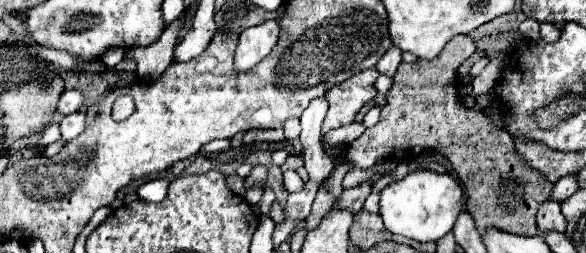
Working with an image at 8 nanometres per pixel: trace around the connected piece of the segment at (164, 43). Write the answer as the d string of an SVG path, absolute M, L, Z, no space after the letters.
M179 18L173 20L165 28L161 38L151 46L125 50L125 60L137 62L137 72L141 72L147 82L155 82L165 72L165 68L173 62L173 48L181 28L183 28L183 22Z

